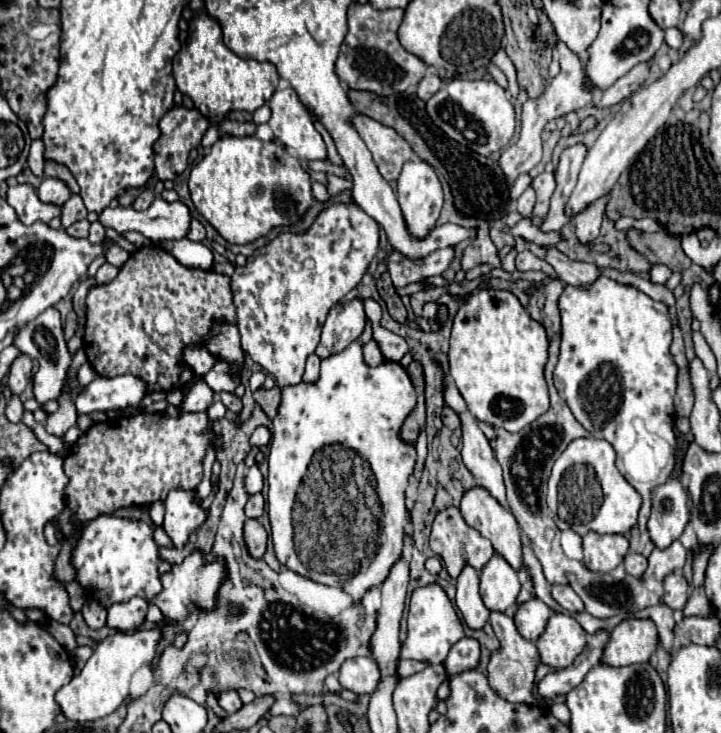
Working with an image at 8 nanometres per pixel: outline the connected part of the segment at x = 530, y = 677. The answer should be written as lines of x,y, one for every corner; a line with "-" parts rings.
491,612
489,614
489,624
493,626
497,638
501,640
501,650
495,652
489,660
489,684
493,690
497,690
499,696
503,696
509,702
523,702
531,704
535,702
535,666
537,666
537,648
533,642
525,640
517,628
515,622
509,614
505,612

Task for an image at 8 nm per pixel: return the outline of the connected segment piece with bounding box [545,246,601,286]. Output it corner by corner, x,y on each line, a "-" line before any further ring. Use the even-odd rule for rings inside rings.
545,246
545,262
549,262
557,276
571,286
581,286
581,284
591,284
595,278
599,278
599,270
595,264
585,264
585,262
575,262
569,260
565,254
561,254
555,246

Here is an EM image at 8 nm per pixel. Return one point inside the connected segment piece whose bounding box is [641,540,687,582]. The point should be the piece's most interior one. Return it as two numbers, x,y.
661,562

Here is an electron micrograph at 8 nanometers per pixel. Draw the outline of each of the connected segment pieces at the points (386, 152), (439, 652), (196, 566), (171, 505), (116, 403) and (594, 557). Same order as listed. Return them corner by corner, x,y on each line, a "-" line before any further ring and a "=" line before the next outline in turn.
359,112
353,114
351,124
363,138
369,152
373,154
373,162
377,164
377,170
381,172
381,176
387,182
397,180
403,164
413,154
411,146
405,142
405,138
399,136
393,128
389,128
365,114
359,114
=
427,584
421,588
415,588
409,602
409,616
407,616
407,640
401,644
399,658
411,658
427,664
443,664
449,648
465,638
465,626
459,620
451,600
447,598
445,590
439,584
=
195,552
195,554
189,554
183,560
183,564
173,566
173,570
169,574
161,576
163,592
159,596
155,596
151,602
157,604
167,618
173,618
177,624
183,624
191,602
195,602
195,606
203,608
203,610
215,608
213,606
215,596
217,596
217,590
223,580
225,580
225,564
221,560
211,560
211,556
203,556
201,552
=
175,488
165,498
163,530
169,534
175,548
183,548
189,544
189,536
203,526
207,516
209,510
205,510
201,502
195,502
195,490
185,492
181,488
=
133,374
103,378
97,376
75,400
77,412
91,414
95,410
123,410
127,406
137,406
147,396
145,382
=
587,532
583,536
585,564
595,572
611,572
617,568
625,554
629,552
629,540
623,534
601,536
597,532

